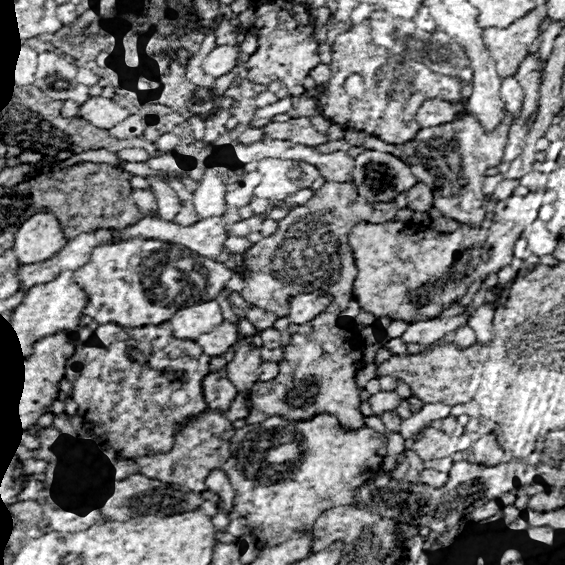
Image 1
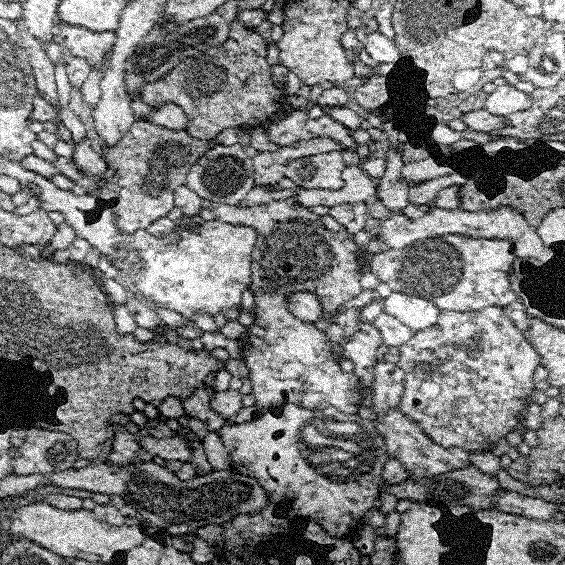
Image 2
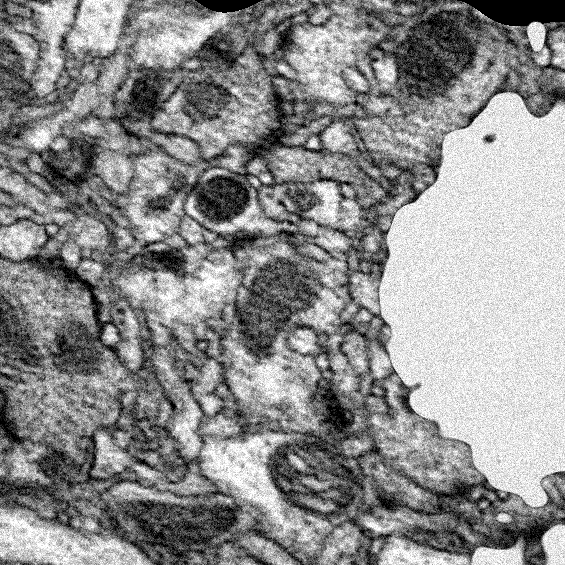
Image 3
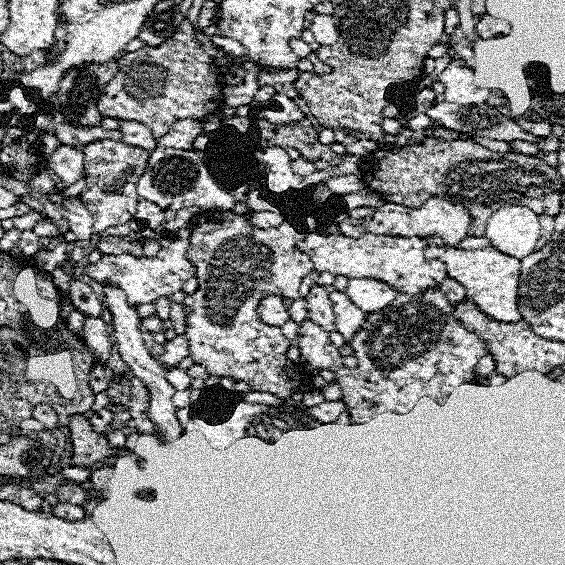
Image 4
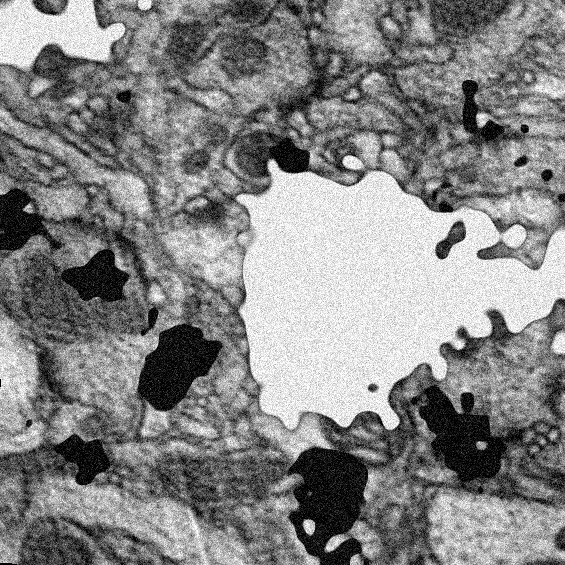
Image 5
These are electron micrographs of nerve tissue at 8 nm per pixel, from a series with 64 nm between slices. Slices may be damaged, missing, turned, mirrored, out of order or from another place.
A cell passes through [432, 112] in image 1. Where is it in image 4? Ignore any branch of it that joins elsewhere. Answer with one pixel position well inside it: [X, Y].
[136, 134]

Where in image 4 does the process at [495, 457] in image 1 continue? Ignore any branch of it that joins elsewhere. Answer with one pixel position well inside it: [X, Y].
[88, 447]

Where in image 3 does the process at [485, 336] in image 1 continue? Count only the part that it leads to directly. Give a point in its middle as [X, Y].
[110, 337]

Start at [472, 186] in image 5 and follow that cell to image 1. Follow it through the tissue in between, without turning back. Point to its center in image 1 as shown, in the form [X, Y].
[145, 200]

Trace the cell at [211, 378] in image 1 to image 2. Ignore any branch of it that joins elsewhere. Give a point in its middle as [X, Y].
[389, 379]

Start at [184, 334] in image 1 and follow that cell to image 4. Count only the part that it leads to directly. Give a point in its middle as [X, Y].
[369, 296]

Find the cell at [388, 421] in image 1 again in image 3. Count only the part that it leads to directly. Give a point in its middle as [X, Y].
[188, 417]

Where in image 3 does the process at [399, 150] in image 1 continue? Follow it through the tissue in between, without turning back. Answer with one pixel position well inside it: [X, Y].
[155, 205]

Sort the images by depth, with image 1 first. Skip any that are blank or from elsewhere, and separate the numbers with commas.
1, 2, 5, 3, 4

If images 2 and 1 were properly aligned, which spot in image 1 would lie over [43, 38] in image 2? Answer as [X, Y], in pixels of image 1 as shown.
[555, 34]

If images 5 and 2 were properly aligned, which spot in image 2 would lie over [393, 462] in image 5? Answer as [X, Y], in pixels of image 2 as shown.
[365, 479]

